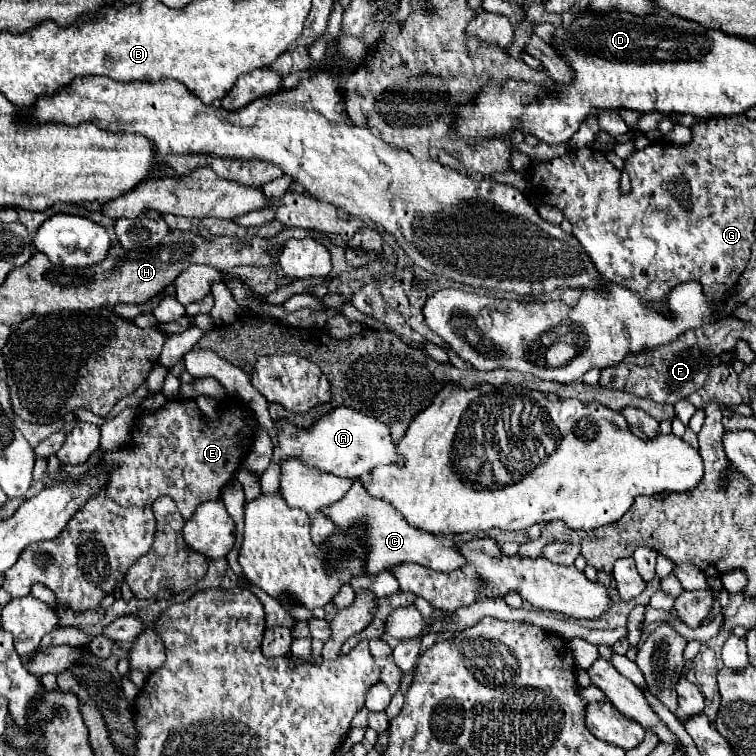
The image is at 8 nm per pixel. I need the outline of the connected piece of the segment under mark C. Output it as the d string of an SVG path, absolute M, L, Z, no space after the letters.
M354 483L354 487L350 487L350 491L326 513L332 517L338 529L350 529L360 525L366 531L366 543L370 543L370 559L366 559L366 567L370 567L372 575L390 571L400 563L418 563L434 571L454 571L466 563L456 545L448 545L436 535L430 535L428 531L418 531L416 527L410 527L402 513L390 507L390 503L382 503L382 499L366 495L362 483Z

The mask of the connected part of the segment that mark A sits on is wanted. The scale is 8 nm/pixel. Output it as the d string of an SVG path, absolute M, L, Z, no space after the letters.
M338 407L318 419L312 429L300 431L288 421L276 423L278 429L278 447L274 449L274 463L282 459L282 455L298 455L302 461L322 467L326 471L334 471L336 475L354 475L362 477L370 473L378 465L398 465L404 467L404 459L398 455L398 445L392 441L390 427L370 415Z

